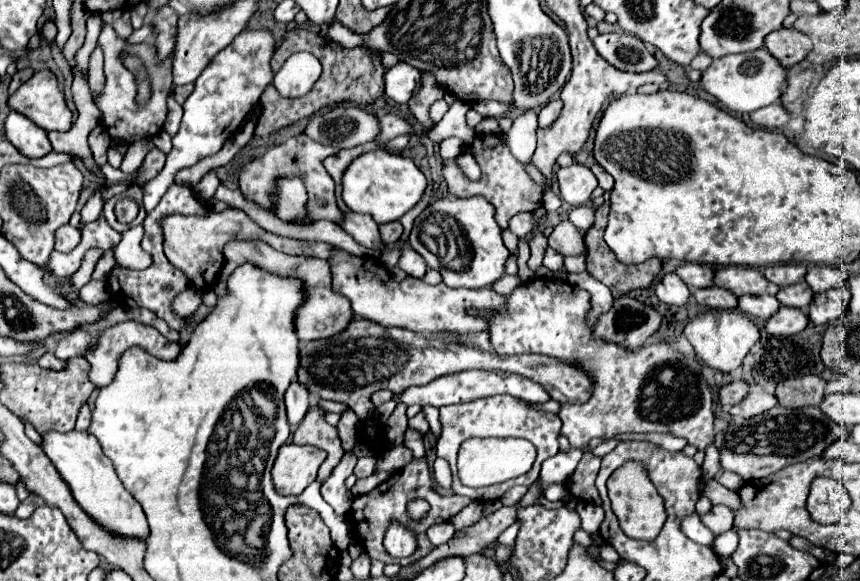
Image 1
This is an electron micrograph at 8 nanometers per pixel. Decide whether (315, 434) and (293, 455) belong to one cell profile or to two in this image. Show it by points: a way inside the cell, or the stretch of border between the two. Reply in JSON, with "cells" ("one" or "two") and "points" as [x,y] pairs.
{"cells":"two","points":[[292,442],[297,445],[312,445],[327,452],[326,459],[318,470],[317,480]]}

